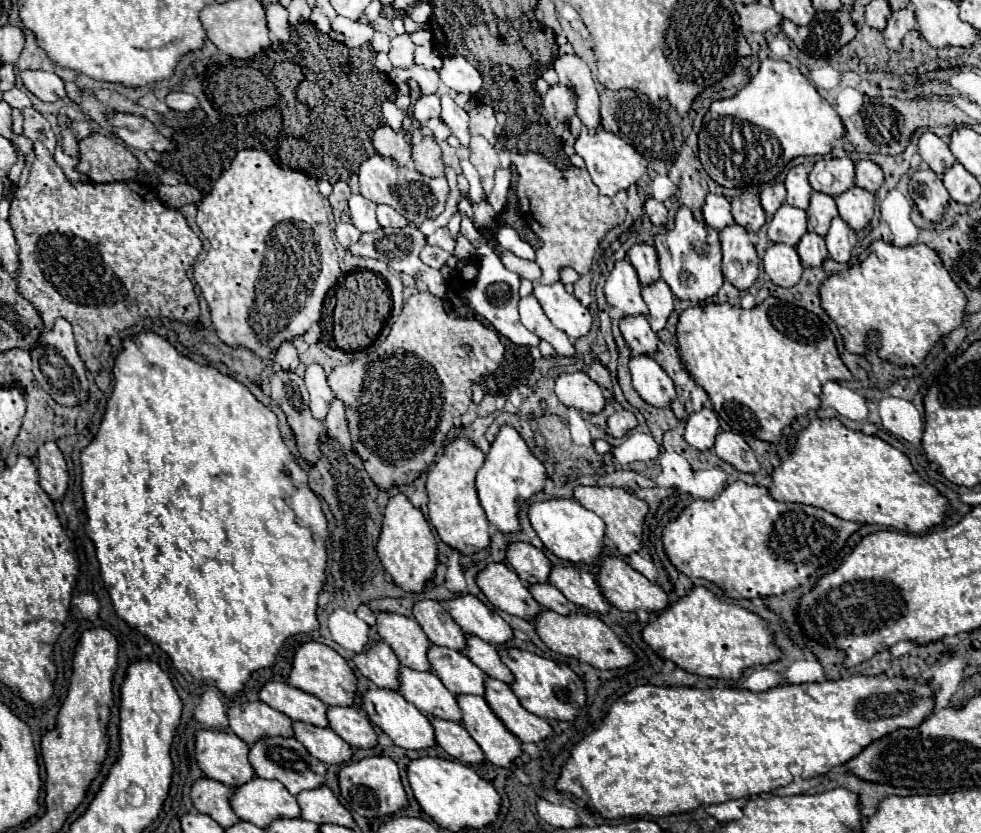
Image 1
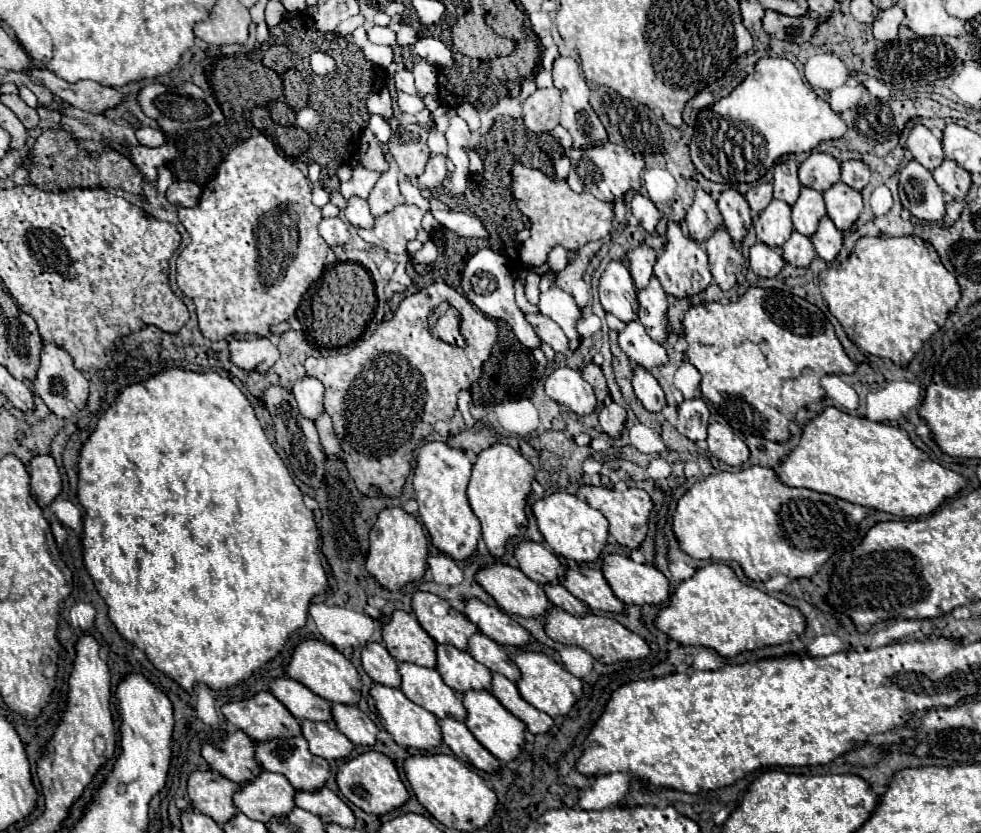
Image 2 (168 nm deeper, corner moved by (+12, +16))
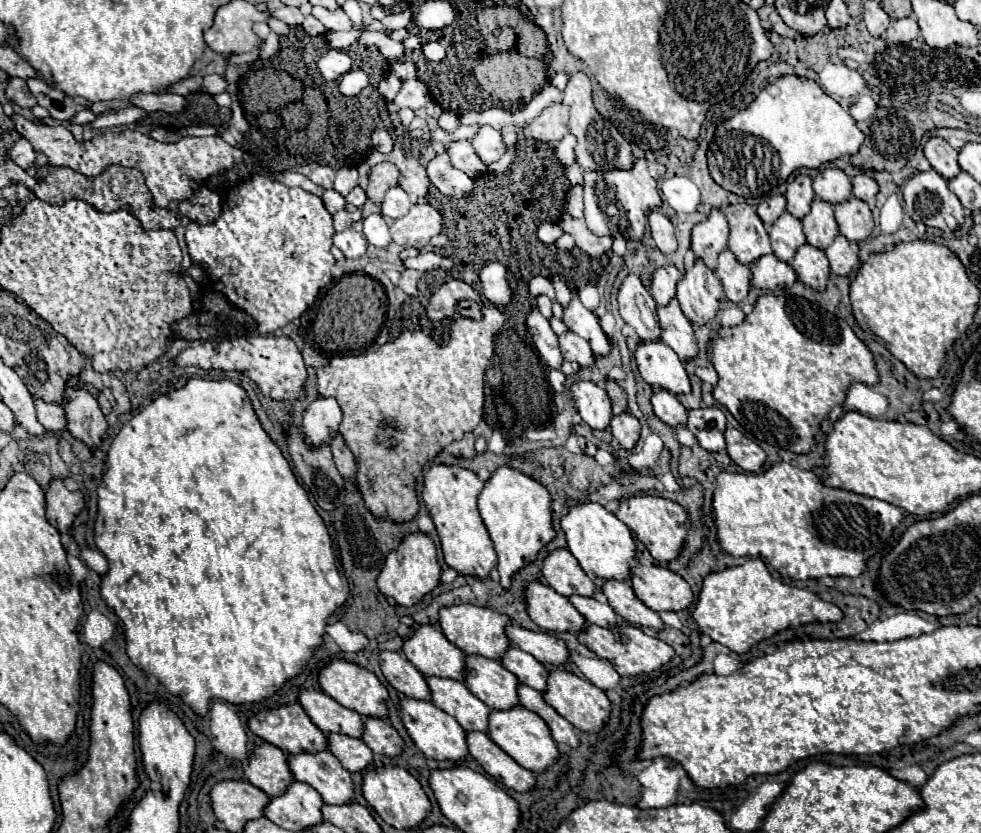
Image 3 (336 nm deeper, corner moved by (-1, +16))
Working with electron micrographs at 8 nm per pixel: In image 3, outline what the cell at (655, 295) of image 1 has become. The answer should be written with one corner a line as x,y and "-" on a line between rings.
676,298
668,304
668,308
658,308
658,322
662,328
662,342
670,346
682,362
698,356
698,342
694,338
692,324
688,324
688,318
680,312

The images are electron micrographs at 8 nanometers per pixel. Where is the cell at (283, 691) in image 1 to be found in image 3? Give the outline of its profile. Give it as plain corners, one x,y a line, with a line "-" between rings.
304,690
300,692
300,704
324,734
338,732
350,738
362,738
362,716
338,704
332,696
316,690

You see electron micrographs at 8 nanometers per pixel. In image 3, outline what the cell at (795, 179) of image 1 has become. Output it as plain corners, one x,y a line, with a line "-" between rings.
796,176
788,184
786,190
786,212
790,212
794,218
804,218
810,212
810,204
814,200
814,190
812,190
812,180
808,176

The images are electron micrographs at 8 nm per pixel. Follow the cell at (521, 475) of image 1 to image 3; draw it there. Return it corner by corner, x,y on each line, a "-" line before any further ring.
500,466
494,472
494,476
486,482
486,486
478,498
478,510
486,524
490,540
494,544
494,550
498,554
500,586
504,590
510,590
512,574
516,574
526,564
534,562
538,558
540,550
556,536
554,526
552,526
550,494
540,482
536,482
508,466

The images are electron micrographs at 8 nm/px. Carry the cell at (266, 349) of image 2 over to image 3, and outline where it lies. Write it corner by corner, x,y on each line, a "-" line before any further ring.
242,336
234,340
224,340
220,344
204,342
200,346
190,346
182,350
176,358
172,358
176,366
198,366
202,370
234,370
248,376
252,382
258,384
260,392
272,400
302,400
304,398
304,384
308,380
308,372
302,360
300,350
288,336

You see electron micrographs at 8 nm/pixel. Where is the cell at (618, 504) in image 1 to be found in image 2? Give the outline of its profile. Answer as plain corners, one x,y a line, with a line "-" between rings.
581,486
579,488
579,496
587,500
587,504
591,504
593,508
597,508
609,522
609,534
627,548
639,548
639,544
645,538
647,532
647,522
649,522
649,514
653,510
653,502
649,498
649,494
641,488
627,488
623,492
615,490
615,488
605,488
605,486

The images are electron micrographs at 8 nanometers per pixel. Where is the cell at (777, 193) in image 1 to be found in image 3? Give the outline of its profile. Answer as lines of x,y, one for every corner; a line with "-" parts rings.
768,196
758,204
758,216
764,222
766,228
770,228
786,210
786,198
784,196

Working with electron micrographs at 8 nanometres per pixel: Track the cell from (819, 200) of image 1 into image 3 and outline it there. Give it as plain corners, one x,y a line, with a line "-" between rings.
814,198
810,214
802,218
806,242
818,250
826,250
838,236
838,224
834,220
834,206

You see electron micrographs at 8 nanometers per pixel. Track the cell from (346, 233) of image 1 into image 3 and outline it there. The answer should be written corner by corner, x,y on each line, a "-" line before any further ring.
348,228
348,230
344,230
344,232
334,234
334,246
336,246
346,258
356,260
356,258
362,258
362,256
366,254
368,242
366,242
366,238
364,238
360,232
356,232
354,228

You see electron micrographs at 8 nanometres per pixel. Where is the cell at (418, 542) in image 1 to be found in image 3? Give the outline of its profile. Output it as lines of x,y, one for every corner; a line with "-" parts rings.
416,532
406,536
402,544
396,548
396,552
390,552
386,556
384,568
378,576
378,590
388,600
394,600
398,606
414,606
428,592
432,592
438,586
438,582
440,582
440,564
436,558
436,546
426,534

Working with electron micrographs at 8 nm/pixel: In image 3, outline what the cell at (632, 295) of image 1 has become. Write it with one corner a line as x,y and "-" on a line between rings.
630,274
618,292
620,316
630,324
642,342
660,340
660,326
656,320
656,302
642,286
640,278

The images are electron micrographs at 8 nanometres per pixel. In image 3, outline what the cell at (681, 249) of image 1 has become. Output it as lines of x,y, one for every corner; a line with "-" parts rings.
696,260
696,264
680,280
676,298
688,320
696,326
704,326
718,314
724,290
716,274

